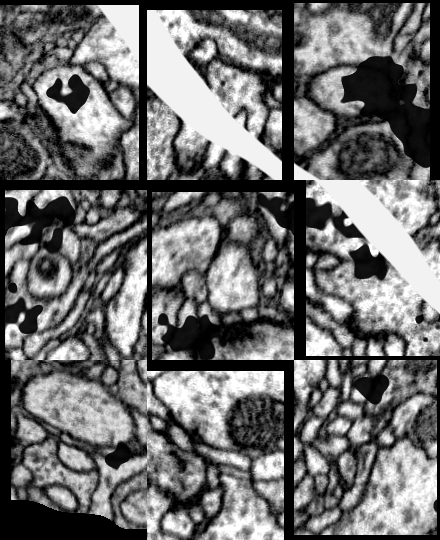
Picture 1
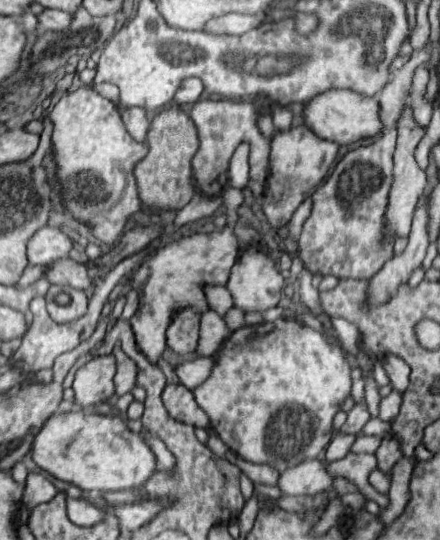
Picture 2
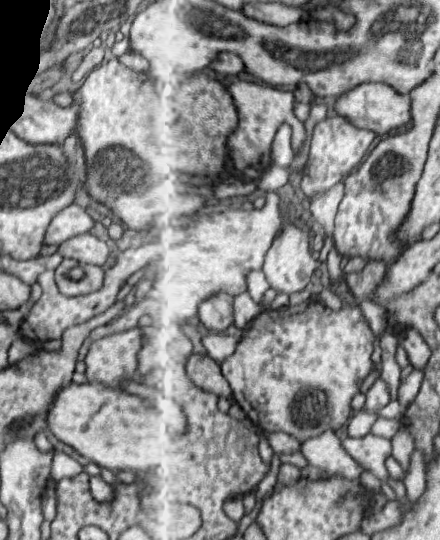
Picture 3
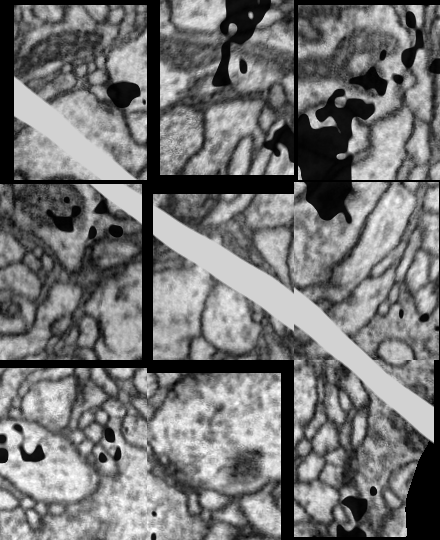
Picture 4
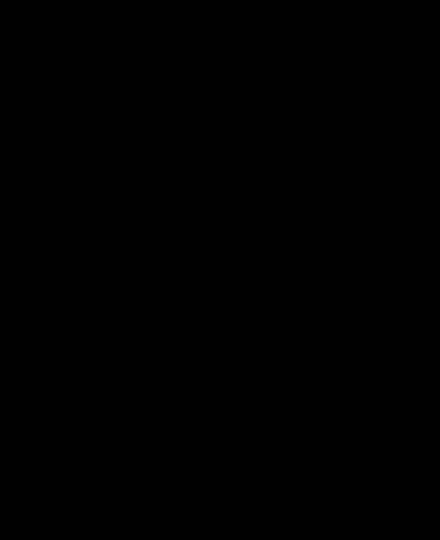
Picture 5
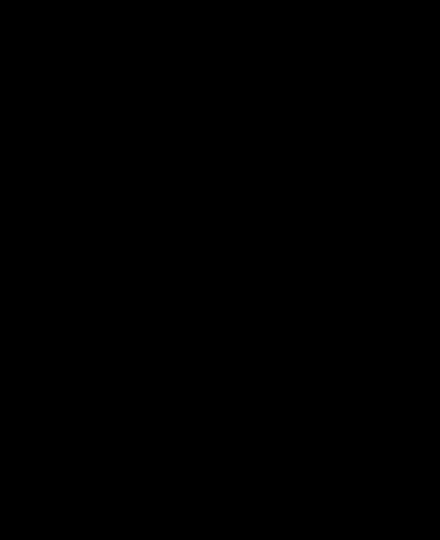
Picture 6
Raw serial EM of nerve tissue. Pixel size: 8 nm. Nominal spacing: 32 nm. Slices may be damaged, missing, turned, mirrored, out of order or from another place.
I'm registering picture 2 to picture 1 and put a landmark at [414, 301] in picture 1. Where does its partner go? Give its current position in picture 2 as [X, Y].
[412, 325]

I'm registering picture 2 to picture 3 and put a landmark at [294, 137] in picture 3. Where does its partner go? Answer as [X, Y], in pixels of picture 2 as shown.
[252, 154]

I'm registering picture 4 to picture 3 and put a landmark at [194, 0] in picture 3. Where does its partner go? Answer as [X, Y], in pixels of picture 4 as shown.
[178, 38]

